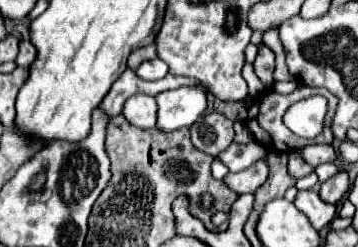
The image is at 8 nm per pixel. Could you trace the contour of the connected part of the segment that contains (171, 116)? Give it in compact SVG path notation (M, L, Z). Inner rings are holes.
M200 84L180 86L174 90L160 92L158 102L158 128L172 132L184 126L192 126L208 108L206 90Z

